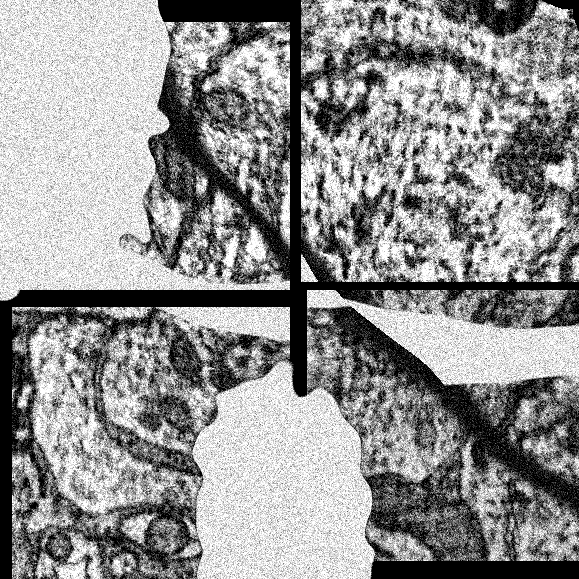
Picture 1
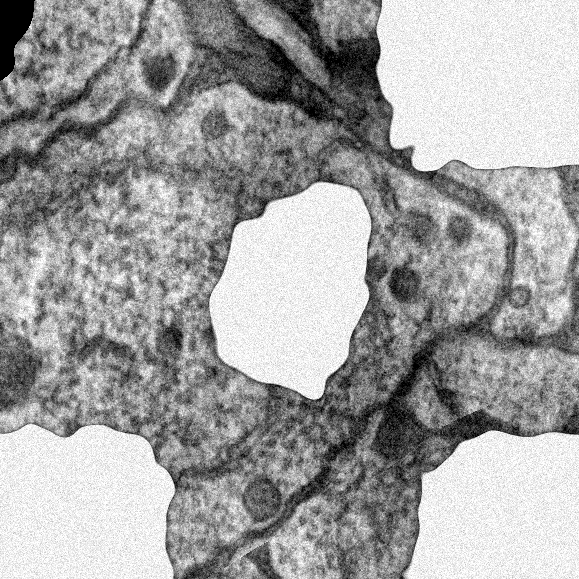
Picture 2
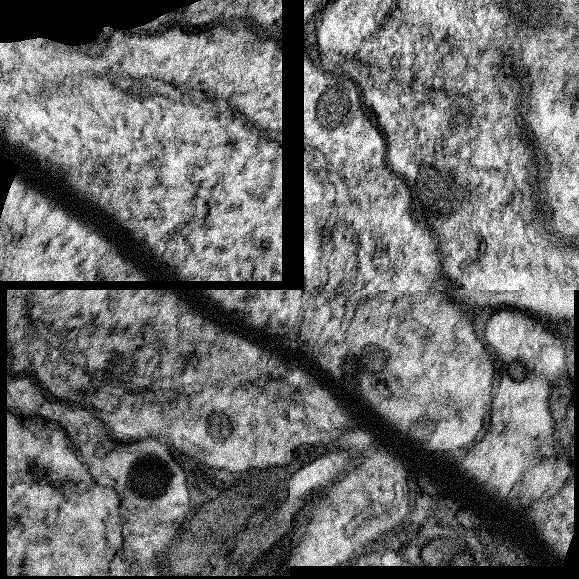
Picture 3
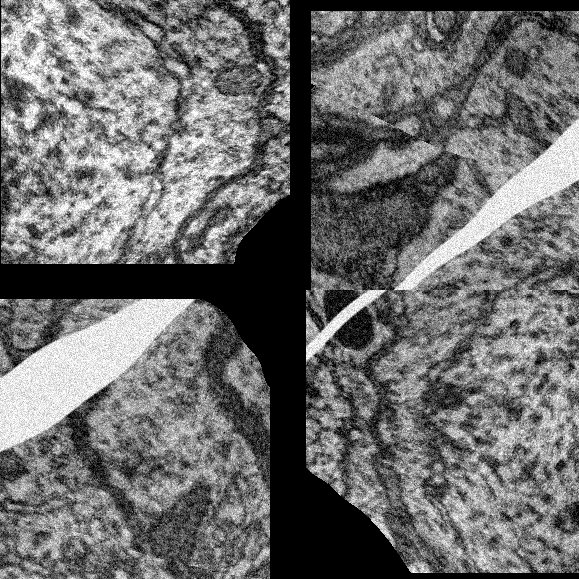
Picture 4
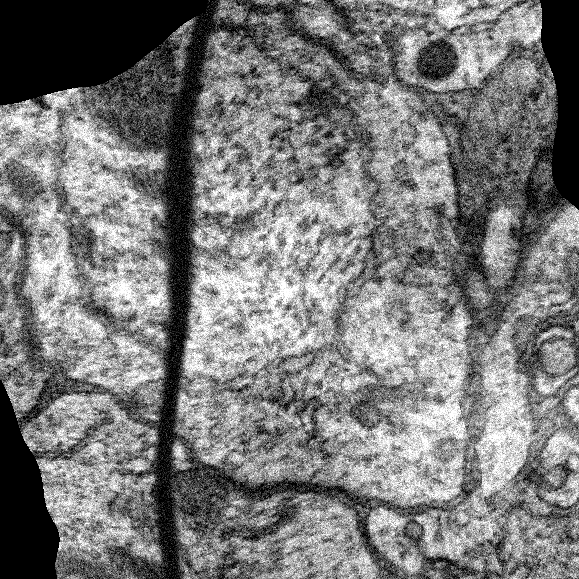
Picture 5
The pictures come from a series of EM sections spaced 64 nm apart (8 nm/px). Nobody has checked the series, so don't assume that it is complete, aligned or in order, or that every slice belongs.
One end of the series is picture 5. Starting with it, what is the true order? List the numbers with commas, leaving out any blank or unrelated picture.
5, 3, 4, 2, 1

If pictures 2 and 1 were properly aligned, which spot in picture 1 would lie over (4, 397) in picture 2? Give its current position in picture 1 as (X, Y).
(525, 129)

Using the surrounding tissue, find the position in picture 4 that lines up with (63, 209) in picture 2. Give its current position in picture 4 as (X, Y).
(456, 457)

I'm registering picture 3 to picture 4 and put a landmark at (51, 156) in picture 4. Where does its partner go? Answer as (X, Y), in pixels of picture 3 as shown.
(155, 215)

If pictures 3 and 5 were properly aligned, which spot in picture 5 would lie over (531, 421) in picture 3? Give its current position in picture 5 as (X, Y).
(453, 545)

